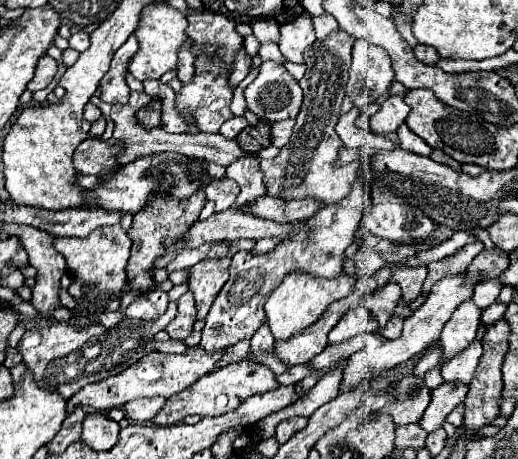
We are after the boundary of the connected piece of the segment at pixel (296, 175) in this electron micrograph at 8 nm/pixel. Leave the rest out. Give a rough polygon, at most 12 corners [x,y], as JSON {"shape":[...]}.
{"shape":[[354,38],[306,50],[290,142],[260,160],[270,196],[342,200],[358,162],[336,166]]}

